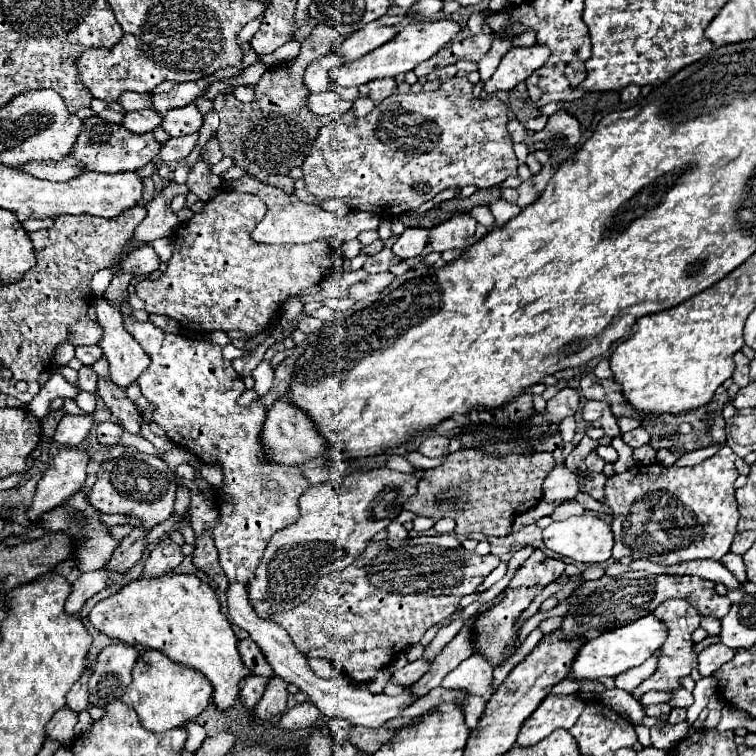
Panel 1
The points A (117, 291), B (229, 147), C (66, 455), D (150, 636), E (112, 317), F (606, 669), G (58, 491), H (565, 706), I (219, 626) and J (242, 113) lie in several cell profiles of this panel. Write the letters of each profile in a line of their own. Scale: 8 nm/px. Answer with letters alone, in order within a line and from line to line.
A
B J
C G
D I
E
F
H

